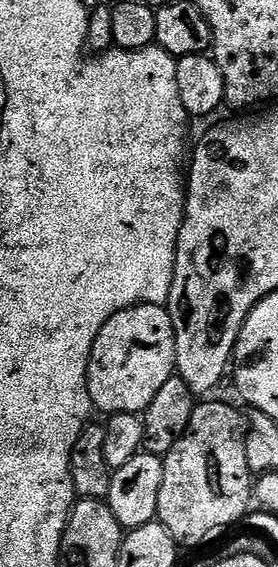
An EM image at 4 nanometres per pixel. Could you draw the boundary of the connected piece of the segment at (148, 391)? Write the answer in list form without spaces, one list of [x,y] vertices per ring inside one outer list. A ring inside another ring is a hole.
[[[141,303],[139,307],[131,307],[119,311],[104,328],[92,346],[88,358],[88,392],[92,398],[92,406],[97,412],[108,411],[109,416],[130,413],[140,415],[154,401],[158,389],[166,385],[174,377],[176,370],[176,334],[172,318],[168,315],[167,306],[155,307],[149,303]]]

